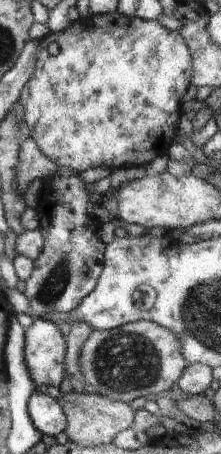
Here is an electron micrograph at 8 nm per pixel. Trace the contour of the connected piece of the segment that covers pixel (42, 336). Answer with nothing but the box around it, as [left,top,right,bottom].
[24,318,67,386]

